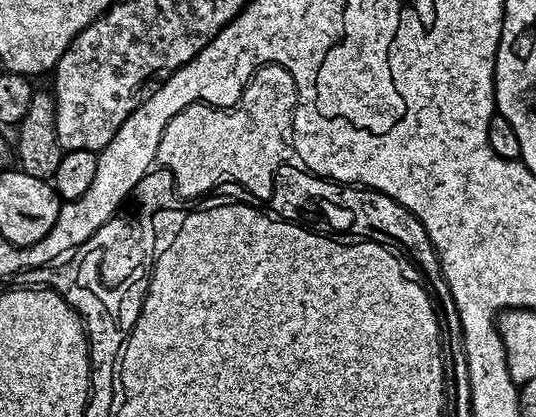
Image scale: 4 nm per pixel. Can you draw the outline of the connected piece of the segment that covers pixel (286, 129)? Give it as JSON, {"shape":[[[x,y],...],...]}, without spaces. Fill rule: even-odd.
{"shape":[[[260,65],[251,80],[244,84],[243,94],[230,107],[188,107],[173,115],[161,135],[156,162],[173,175],[175,192],[180,198],[202,198],[210,189],[228,183],[240,185],[253,195],[270,198],[271,188],[275,186],[275,172],[293,153],[293,123],[298,106],[299,96],[293,75],[280,65]]]}

